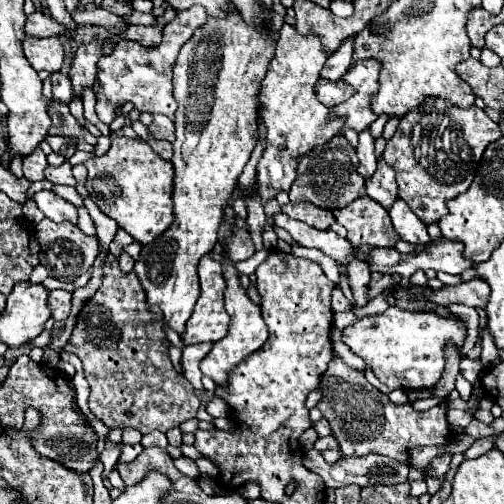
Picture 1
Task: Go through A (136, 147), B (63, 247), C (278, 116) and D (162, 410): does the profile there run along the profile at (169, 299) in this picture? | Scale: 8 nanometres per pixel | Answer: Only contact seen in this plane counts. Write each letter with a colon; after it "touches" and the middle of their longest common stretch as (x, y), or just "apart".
A: touches (172, 205)
B: apart
C: touches (264, 77)
D: touches (145, 294)

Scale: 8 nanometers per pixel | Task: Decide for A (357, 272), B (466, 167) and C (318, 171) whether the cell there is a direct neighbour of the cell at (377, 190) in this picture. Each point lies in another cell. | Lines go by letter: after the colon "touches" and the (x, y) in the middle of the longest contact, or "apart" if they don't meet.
A: apart
B: touches (394, 174)
C: touches (365, 186)

